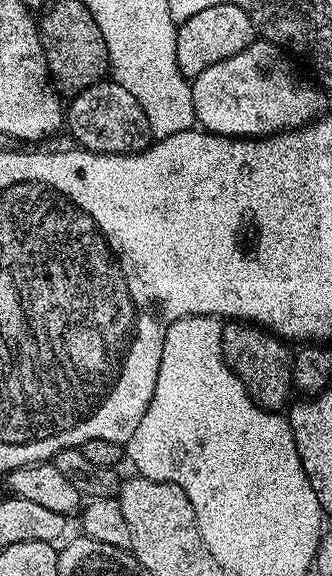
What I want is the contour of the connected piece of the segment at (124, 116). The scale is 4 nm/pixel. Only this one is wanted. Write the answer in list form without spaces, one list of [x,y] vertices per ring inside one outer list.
[[[103,78],[68,101],[65,126],[76,139],[74,141],[89,152],[141,152],[149,146],[153,138],[150,124],[139,102],[111,78]]]

